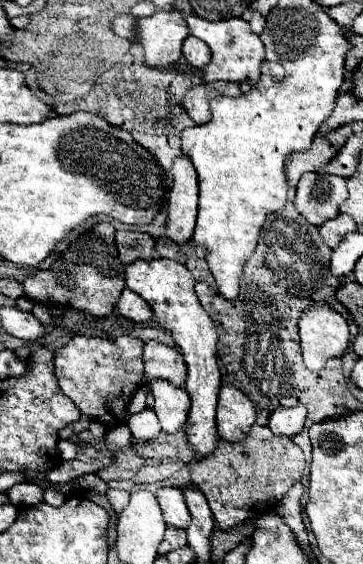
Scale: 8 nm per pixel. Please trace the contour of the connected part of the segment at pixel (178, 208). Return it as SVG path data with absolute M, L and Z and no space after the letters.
M179 156L173 162L173 188L169 194L165 234L173 242L189 242L193 238L197 218L197 172L191 160Z

